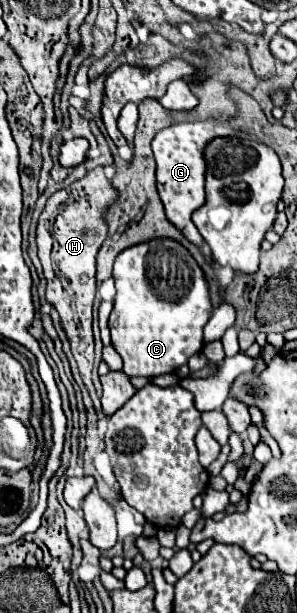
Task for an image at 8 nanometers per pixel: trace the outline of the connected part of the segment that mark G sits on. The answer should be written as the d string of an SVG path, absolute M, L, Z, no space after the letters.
M209 119L209 121L197 121L197 123L181 123L181 125L163 129L155 135L151 145L155 161L157 161L157 189L165 205L167 219L173 225L177 225L185 233L185 237L193 241L195 245L205 245L203 237L199 235L197 227L191 221L191 213L205 203L203 147L213 137L229 137L229 135L233 135L233 129L225 121Z

